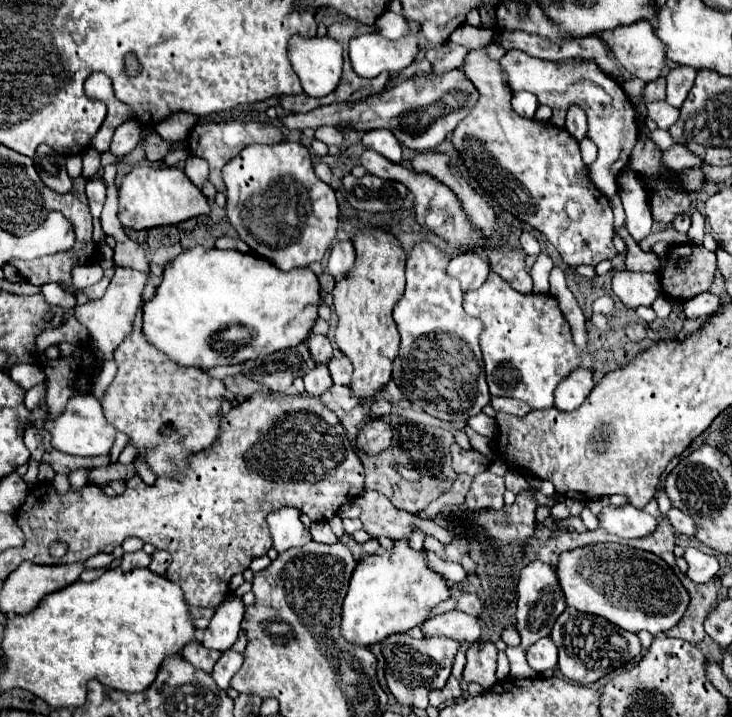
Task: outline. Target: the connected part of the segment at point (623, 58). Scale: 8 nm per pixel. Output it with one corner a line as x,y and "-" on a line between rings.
635,21
627,27
617,27
599,35
617,61
645,83
661,77
665,69
665,47
657,39
649,21

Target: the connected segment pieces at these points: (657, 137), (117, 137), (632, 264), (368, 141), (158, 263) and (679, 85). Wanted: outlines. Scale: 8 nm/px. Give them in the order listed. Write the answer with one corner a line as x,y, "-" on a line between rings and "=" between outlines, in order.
645,127
643,131
647,131
647,135
649,135
649,137
651,137
651,139
653,139
657,145
659,145
659,149
661,149
661,151
669,149
671,145
675,145
675,143
673,143
673,139
671,139
671,135
669,135
667,131
663,131
663,129
655,129
655,131
649,131
649,129
=
125,121
123,125
117,127
117,131
113,135
111,153
115,157
123,157
137,147
139,139
141,139
141,127
137,125
137,121
=
623,227
617,229
617,233
621,235
621,239
627,245
627,257
625,257
625,269
627,271
649,271
649,273
657,273
661,269
661,263
657,259
655,253
643,253
639,249
639,245
631,239
629,231
=
387,129
367,131
363,135
363,145
367,149
373,149
373,151
381,153
385,159
389,159
393,163
399,163
401,161
401,143
=
171,245
171,247
159,247
151,259
151,273
161,277
163,275
163,269
183,251
181,245
=
675,67
667,73
667,103
673,107
681,107
681,103
687,99
687,93
693,87
695,81
695,69
691,67

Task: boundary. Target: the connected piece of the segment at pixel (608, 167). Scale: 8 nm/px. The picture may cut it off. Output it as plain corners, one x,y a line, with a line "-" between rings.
511,49
503,55
499,63
507,71
509,87
513,91
521,89
529,91
539,99
541,105
549,105
553,109
549,121
555,127
561,127
565,123
565,115
571,105
583,107
589,121
589,139
599,149
597,161
589,165
589,175
599,191
603,191
607,197
613,197
617,193
617,177
627,167
631,149
637,141
635,111
627,95
623,93
621,85
615,83
609,75
605,75
593,61
581,61
581,59
541,61
523,51

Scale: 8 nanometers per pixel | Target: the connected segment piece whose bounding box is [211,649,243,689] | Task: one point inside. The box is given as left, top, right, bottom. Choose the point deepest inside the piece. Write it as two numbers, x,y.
228,665

